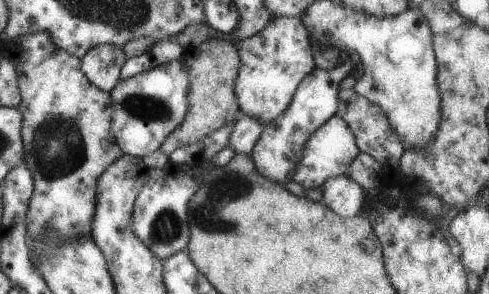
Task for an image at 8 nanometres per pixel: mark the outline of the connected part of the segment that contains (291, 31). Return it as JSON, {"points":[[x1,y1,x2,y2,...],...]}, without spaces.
{"points":[[276,16,255,37,237,43,240,66,235,93,241,111,252,118,270,124,291,103,299,82,318,63,312,54,304,23,293,16]]}

